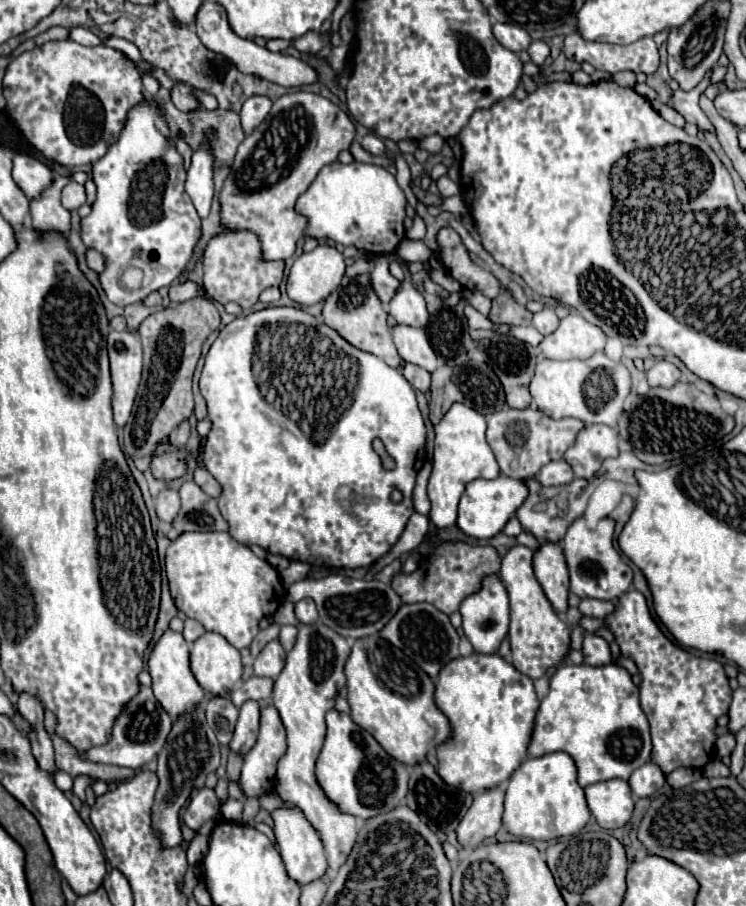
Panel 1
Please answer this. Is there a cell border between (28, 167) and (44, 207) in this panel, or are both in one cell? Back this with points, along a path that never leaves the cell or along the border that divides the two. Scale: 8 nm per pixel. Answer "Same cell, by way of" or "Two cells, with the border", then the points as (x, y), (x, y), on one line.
Two cells, with the border (31, 200), (33, 198), (40, 198), (41, 194), (44, 194), (45, 190), (49, 189), (49, 186), (52, 185), (52, 181), (55, 177), (55, 174)

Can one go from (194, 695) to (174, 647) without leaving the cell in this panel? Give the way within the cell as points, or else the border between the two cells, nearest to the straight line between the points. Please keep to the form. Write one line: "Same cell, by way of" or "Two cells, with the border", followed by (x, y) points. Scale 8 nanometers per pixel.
Same cell, by way of (168, 660)

